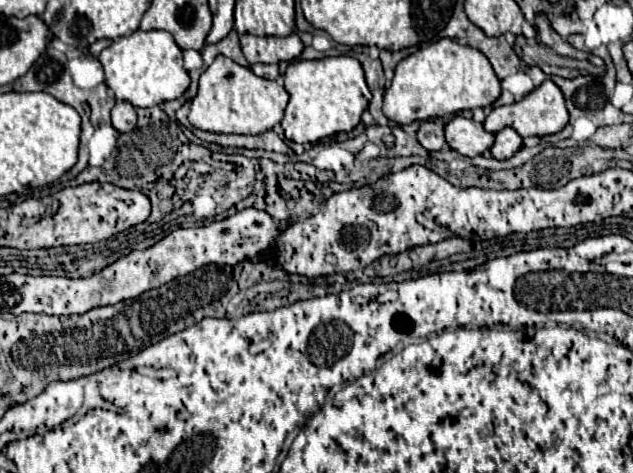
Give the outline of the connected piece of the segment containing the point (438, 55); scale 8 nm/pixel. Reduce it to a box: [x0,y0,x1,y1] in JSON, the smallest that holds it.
[384,39,500,125]

